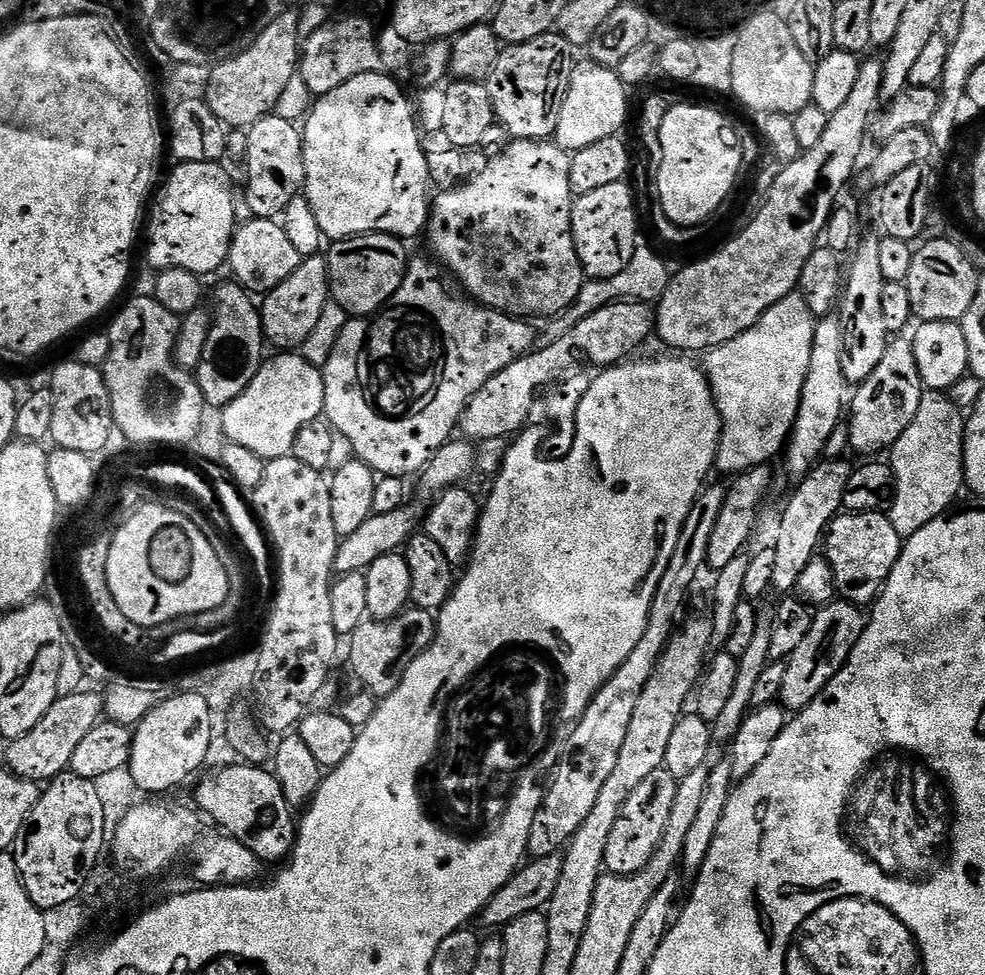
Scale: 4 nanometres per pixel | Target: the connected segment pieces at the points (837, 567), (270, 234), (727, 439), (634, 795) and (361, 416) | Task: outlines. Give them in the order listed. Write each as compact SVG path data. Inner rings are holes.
M841 511L840 515L834 517L832 523L828 525L822 541L822 552L833 570L837 593L851 604L861 606L871 606L880 597L884 591L884 584L898 562L901 547L902 538L898 530L894 530L891 515L882 512Z
M248 218L241 223L232 234L232 245L228 255L227 267L232 268L235 283L241 284L249 294L267 294L277 288L294 270L298 270L301 257L298 250L294 250L290 238L286 238L283 223L276 220L261 220Z
M793 294L782 298L750 330L730 338L717 348L710 348L702 356L704 375L712 388L714 402L720 415L720 445L716 451L717 469L739 474L752 468L767 465L781 455L792 433L794 418L798 414L798 404L802 398L802 386L806 382L806 370L810 370L810 350L814 347L817 317L800 295Z
M667 768L654 770L643 780L638 782L638 787L626 798L626 802L620 805L618 822L614 822L614 830L610 830L610 838L606 838L606 854L604 855L605 869L614 876L629 876L646 866L650 858L654 856L654 850L658 850L658 842L662 842L662 834L666 834L666 822L670 822L670 810L674 810L674 794L678 794L678 779Z
M427 255L425 256L420 256L417 260L416 257L409 259L408 268L404 271L402 278L402 286L398 286L396 293L388 299L387 310L381 311L373 320L368 318L349 319L334 346L334 354L330 354L330 358L324 363L322 369L324 373L324 416L333 429L339 435L345 436L350 442L350 446L354 446L355 459L370 466L373 472L380 476L409 478L408 476L413 475L412 477L415 477L417 473L427 468L434 453L453 439L470 398L474 398L474 394L478 394L478 390L482 390L482 386L486 386L486 382L490 382L490 378L494 378L494 374L506 370L506 366L510 366L510 362L528 355L538 344L536 328L532 325L535 323L524 318L509 316L507 312L495 312L493 308L486 308L483 304L478 304L475 300L465 298L463 295L455 296L442 281L436 280L440 276L441 269Z

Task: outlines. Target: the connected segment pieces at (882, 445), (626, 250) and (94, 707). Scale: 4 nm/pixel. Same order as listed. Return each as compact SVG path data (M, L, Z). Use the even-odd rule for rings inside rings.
M904 336L891 339L877 369L857 385L851 395L850 415L846 420L851 451L887 453L891 450L898 438L906 434L906 426L914 422L914 414L918 414L918 402L925 391L911 339Z
M624 180L610 182L610 186L601 186L573 199L572 233L585 277L593 280L614 278L614 274L622 274L622 270L630 266L638 243L636 216L638 220L638 204L632 201L632 188Z
M81 690L68 696L60 696L48 712L48 717L33 732L7 745L7 767L27 780L55 780L61 772L69 771L74 750L78 750L82 738L86 738L86 734L90 734L90 730L94 730L94 726L101 723L104 715L104 698L99 691L96 693Z

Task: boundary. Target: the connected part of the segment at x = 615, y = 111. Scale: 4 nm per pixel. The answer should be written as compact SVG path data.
M591 58L585 59L585 64L577 63L560 107L554 143L571 154L594 146L594 142L602 142L602 138L617 135L628 120L628 92L613 69L596 64Z

